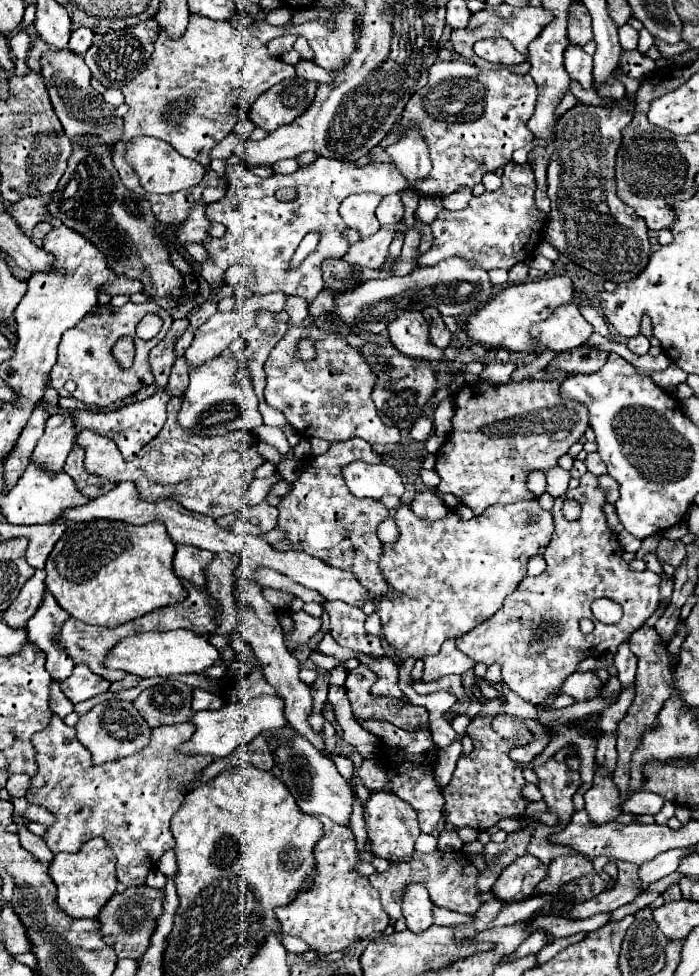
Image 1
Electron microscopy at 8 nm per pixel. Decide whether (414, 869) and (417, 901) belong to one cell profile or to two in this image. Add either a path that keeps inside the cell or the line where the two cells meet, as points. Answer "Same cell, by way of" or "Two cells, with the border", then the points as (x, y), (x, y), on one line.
Two cells, with the border (401, 916), (401, 896), (403, 896), (404, 887), (410, 883), (424, 882), (435, 906)

